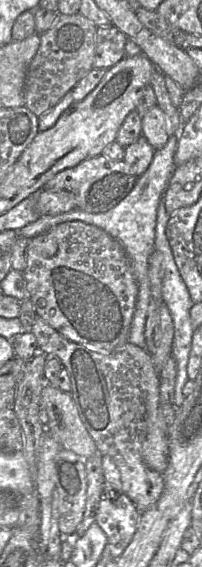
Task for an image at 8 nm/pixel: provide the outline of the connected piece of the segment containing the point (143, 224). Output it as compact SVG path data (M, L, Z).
M171 135L164 147L155 152L148 169L137 178L134 187L128 195L119 204L107 212L89 213L74 209L67 213L45 215L39 217L35 222L32 222L16 231L17 236L25 239L31 239L35 236L46 233L58 224L69 221L78 221L96 226L117 240L122 245L130 260L131 269L138 284L138 296L133 320L130 326L128 341L145 350L146 341L144 332L147 320L147 307L150 300L149 258L155 250L158 207L168 187L170 178L176 168L174 164L176 146L177 136Z

